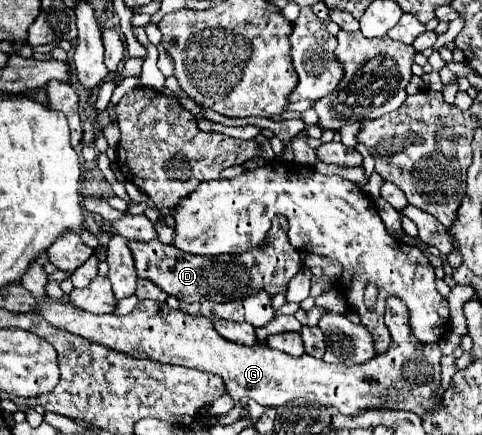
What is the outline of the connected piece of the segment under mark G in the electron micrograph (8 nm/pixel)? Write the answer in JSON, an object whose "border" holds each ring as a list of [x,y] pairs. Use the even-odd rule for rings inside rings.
{"border":[[[37,297],[37,307],[33,309],[33,313],[37,313],[39,317],[43,317],[45,321],[49,321],[53,327],[61,327],[69,333],[75,333],[79,337],[85,337],[93,343],[105,345],[113,351],[125,353],[129,357],[137,357],[137,359],[153,359],[159,363],[175,363],[175,365],[183,365],[183,367],[195,367],[201,371],[211,371],[215,375],[221,375],[225,381],[225,389],[227,393],[233,395],[235,401],[241,401],[243,397],[255,399],[261,405],[285,405],[293,399],[307,399],[313,401],[317,405],[325,405],[325,407],[333,407],[343,415],[353,415],[361,409],[369,409],[369,407],[391,407],[391,409],[405,409],[405,411],[413,411],[419,417],[423,417],[429,411],[437,411],[443,395],[437,395],[435,391],[441,387],[441,351],[439,345],[423,345],[419,343],[409,329],[409,315],[407,315],[407,307],[401,303],[401,299],[397,297],[389,297],[387,299],[387,311],[385,311],[385,325],[389,327],[391,335],[393,335],[393,345],[389,347],[387,353],[373,357],[371,361],[365,361],[361,365],[337,365],[337,363],[325,363],[323,359],[315,359],[311,355],[301,355],[301,357],[293,357],[281,351],[275,351],[267,345],[235,345],[233,341],[225,341],[225,337],[221,337],[211,321],[207,317],[201,315],[189,315],[181,309],[171,309],[167,303],[161,301],[151,301],[151,299],[143,299],[137,303],[137,307],[129,313],[129,315],[93,315],[93,313],[85,313],[83,309],[73,307],[73,303],[67,297]]]}

